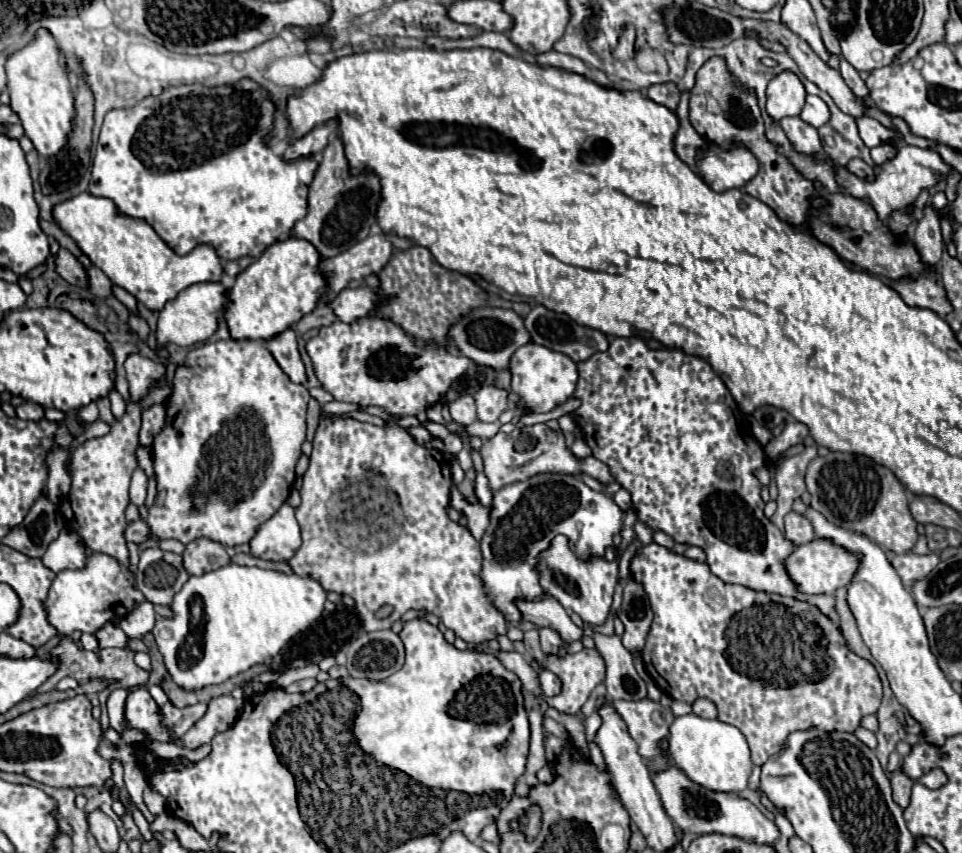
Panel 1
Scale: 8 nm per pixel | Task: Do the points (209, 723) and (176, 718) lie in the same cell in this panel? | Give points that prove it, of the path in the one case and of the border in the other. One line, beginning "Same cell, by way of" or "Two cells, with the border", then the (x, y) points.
Two cells, with the border (179, 741), (207, 713), (207, 701)

